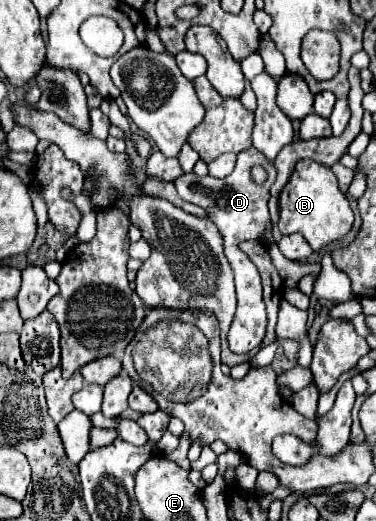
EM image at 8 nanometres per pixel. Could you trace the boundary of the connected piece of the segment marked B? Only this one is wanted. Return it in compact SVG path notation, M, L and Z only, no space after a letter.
M302 159L296 163L296 169L280 193L280 233L292 235L300 233L314 251L330 243L342 241L354 223L354 213L346 195L338 189L338 181L330 167L318 165L312 159Z

